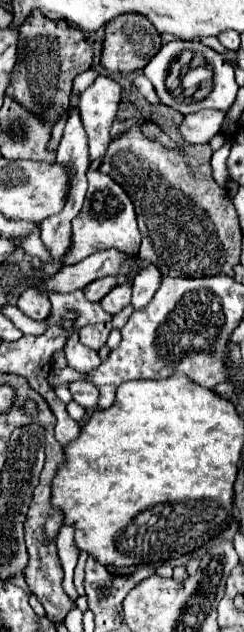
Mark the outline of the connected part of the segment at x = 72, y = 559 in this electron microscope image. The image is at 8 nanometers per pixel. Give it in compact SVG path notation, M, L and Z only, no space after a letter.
M62 527L60 529L56 545L58 545L58 555L60 555L60 561L62 561L62 569L64 569L64 583L62 583L62 587L64 587L66 595L74 601L78 597L78 593L74 589L72 575L74 575L74 567L76 567L76 561L78 561L78 553L74 549L72 529L70 527Z

